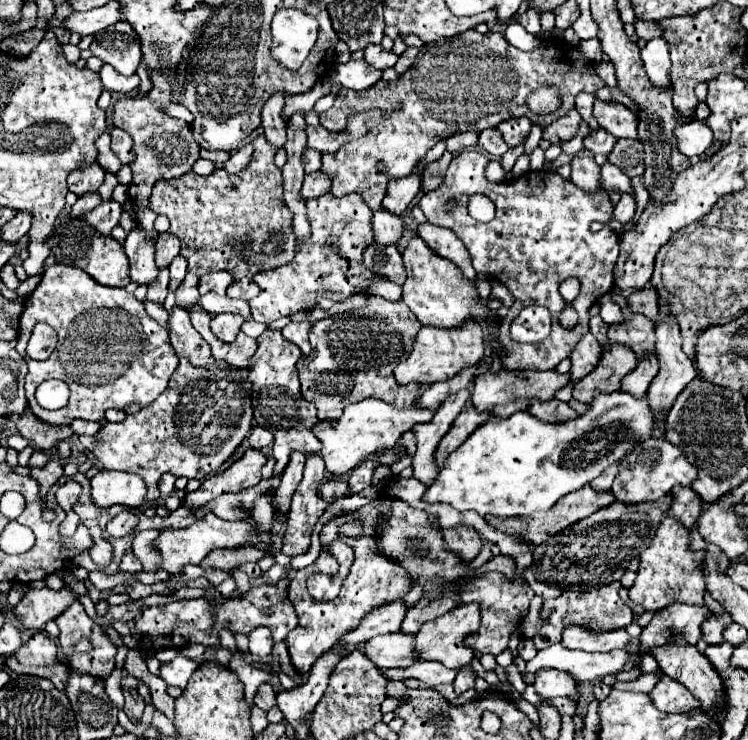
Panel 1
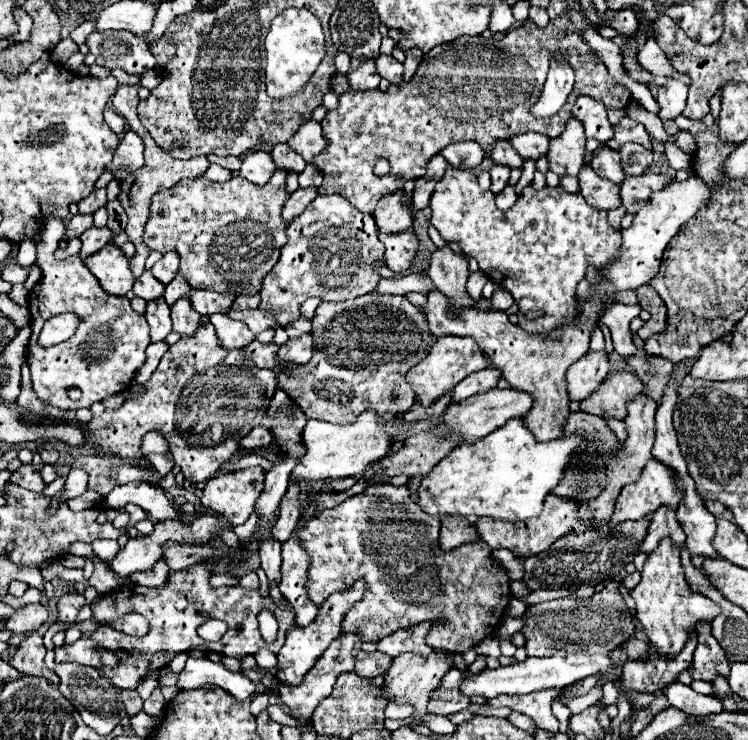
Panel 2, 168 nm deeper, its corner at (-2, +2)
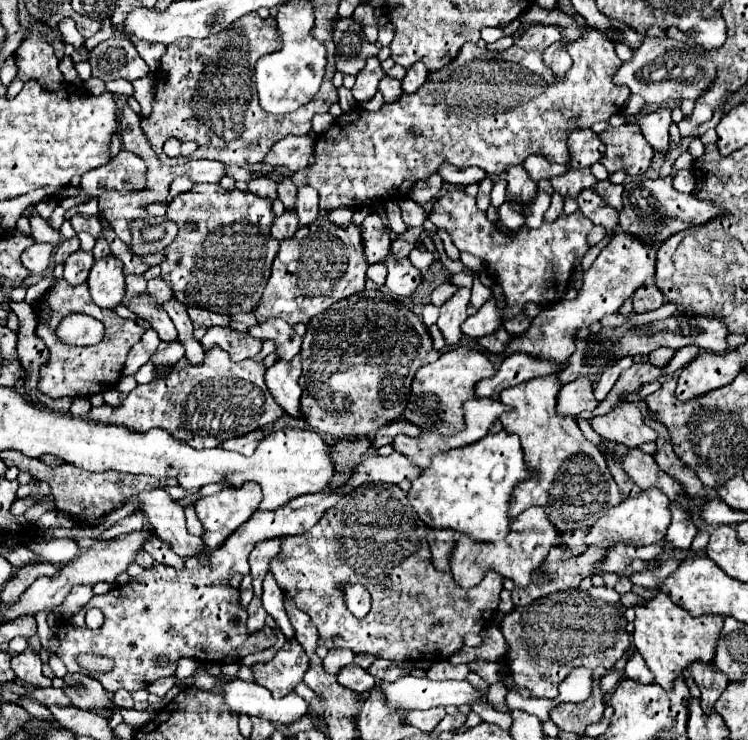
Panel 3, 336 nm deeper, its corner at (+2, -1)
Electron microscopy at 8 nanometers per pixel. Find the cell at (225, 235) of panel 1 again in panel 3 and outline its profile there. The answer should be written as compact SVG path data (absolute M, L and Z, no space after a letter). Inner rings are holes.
M199 185L193 191L181 193L167 207L167 217L177 223L179 235L165 249L167 259L161 263L161 277L171 287L175 299L185 307L203 307L223 315L253 313L261 301L263 289L271 275L271 263L279 251L279 241L271 239L271 223L275 213L269 199L261 199L239 189L227 191L221 185Z

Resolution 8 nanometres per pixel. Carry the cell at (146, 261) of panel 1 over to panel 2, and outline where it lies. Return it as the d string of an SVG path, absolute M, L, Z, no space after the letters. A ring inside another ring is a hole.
M145 270L133 286L135 296L141 296L147 302L163 296L163 290L165 290L165 284L159 284L159 280L155 280L155 276L151 276L151 270Z

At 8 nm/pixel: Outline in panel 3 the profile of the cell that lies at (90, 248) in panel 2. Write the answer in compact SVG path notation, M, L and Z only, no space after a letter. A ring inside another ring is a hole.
M79 249L77 253L73 253L73 255L65 261L63 279L67 279L67 283L71 283L73 287L75 287L75 285L83 285L83 283L87 281L87 275L89 275L93 263L95 263L93 253Z

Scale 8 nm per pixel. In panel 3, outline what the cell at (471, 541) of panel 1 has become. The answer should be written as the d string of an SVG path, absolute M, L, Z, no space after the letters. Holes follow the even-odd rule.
M429 529L427 541L431 549L431 561L437 571L449 571L449 555L455 547L455 531L451 529Z

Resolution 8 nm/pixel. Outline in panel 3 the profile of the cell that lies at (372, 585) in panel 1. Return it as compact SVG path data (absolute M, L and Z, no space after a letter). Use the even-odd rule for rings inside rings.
M295 639L287 641L271 661L255 663L251 667L255 681L261 687L267 687L271 695L275 695L275 699L291 693L295 685L301 683L307 669L309 669L307 655Z

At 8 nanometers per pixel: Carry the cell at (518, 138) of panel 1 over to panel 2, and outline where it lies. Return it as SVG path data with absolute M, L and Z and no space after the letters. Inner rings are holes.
M537 132L513 136L509 142L519 152L521 158L533 158L533 160L537 160L541 154L547 154L547 148L549 148L549 138Z

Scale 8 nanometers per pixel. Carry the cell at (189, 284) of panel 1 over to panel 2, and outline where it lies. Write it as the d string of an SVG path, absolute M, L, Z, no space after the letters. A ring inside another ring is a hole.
M189 296L175 302L175 308L171 308L171 318L173 318L173 330L179 332L181 336L193 336L201 320L201 316L191 308Z

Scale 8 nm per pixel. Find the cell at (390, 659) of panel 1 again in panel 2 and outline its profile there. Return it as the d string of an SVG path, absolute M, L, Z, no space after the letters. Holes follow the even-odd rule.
M359 652L355 672L365 678L375 678L379 674L385 674L391 666L391 656L383 656L381 652Z

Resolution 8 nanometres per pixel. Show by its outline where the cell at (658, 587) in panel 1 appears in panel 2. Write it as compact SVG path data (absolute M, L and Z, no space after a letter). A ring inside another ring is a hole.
M671 538L661 540L659 548L655 548L645 562L641 582L631 590L631 596L637 604L637 620L643 624L651 646L655 646L655 650L663 656L677 654L687 642L687 632L693 630L697 622L711 622L721 612L713 600L689 588L681 564L681 548L683 546L679 544L671 544Z

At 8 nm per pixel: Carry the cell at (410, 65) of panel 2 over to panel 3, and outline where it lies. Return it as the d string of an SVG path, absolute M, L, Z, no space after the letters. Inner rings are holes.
M415 63L411 69L407 69L407 75L403 79L403 91L409 95L415 93L421 87L421 83L427 81L427 77L429 77L427 67L423 67L423 63Z

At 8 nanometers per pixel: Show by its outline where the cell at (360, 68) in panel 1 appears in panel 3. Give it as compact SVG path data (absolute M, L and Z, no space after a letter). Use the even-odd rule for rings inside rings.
M371 57L367 59L367 65L363 67L363 71L359 71L357 75L357 83L353 87L353 97L359 101L359 103L365 103L369 101L375 93L377 93L377 87L379 87L379 79L383 79L385 71L381 69L381 61L377 57Z

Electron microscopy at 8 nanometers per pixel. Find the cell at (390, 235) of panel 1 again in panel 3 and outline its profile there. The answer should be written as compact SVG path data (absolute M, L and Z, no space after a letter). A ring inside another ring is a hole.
M389 255L389 257L385 259L385 267L387 267L387 271L389 271L385 287L387 287L393 295L413 297L415 289L417 289L419 283L421 283L421 273L419 273L419 269L415 269L407 257L405 257L405 259L395 259L393 255Z

